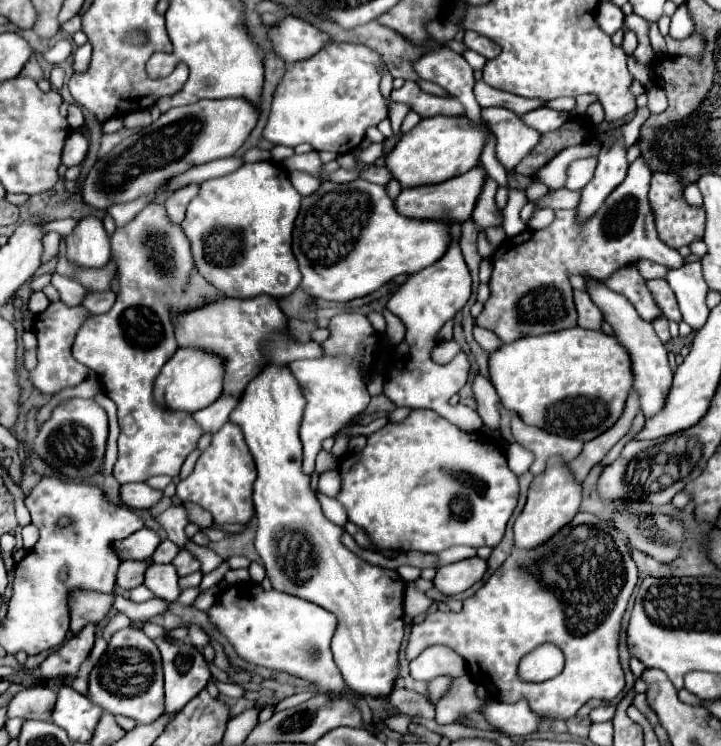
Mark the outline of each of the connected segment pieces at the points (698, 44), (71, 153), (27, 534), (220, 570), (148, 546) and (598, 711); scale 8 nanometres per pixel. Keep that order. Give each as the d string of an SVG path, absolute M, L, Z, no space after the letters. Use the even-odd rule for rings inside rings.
M691 34L689 38L685 38L681 42L673 40L671 36L665 36L665 40L667 40L667 50L673 56L695 56L695 58L699 58L703 54L701 50L705 48L705 40L697 34Z
M71 132L65 142L65 150L63 150L65 168L73 168L73 166L81 164L87 154L87 148L89 148L87 138L81 132Z
M27 524L27 526L23 526L23 546L27 548L27 550L31 550L33 546L35 546L35 542L39 540L39 532L37 532L37 528L33 526L33 524Z
M226 561L214 571L204 574L201 584L199 585L200 592L203 592L215 585L217 585L223 578L225 573L229 570L229 565Z
M141 528L137 534L129 536L127 540L117 542L115 550L121 560L147 560L149 556L153 556L159 542L161 538L157 532L149 528Z
M607 704L607 706L599 706L599 708L593 708L589 715L592 722L607 722L607 720L613 720L615 716L615 704Z

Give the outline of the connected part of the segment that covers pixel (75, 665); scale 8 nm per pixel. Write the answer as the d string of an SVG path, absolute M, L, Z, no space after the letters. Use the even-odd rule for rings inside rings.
M87 624L79 634L61 644L55 652L47 656L41 664L41 672L45 678L67 678L75 676L81 662L89 656L95 640L95 624Z

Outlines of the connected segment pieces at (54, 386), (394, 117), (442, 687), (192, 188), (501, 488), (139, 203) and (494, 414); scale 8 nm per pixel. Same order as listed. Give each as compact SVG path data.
M53 302L53 304L49 304L49 308L45 312L35 316L33 330L39 340L39 348L37 348L39 364L35 370L31 370L31 382L43 394L57 394L59 390L77 386L79 382L83 382L87 378L89 368L85 368L81 362L77 362L71 356L71 346L75 342L77 330L81 328L81 322L85 322L89 316L91 314L85 306L67 306L63 302Z
M392 102L389 107L389 119L392 126L393 135L400 133L402 122L410 111L410 107L403 103Z
M441 676L441 678L435 678L435 680L431 680L431 682L427 682L427 686L429 686L429 692L431 692L431 696L429 696L429 700L435 704L441 696L443 696L443 692L447 692L447 688L449 688L449 682L451 682L451 678L449 676Z
M189 184L177 192L173 192L167 202L165 202L165 210L169 214L169 222L173 224L181 224L183 218L185 218L185 210L187 210L187 204L197 196L199 192L199 186L197 184Z
M413 410L403 422L389 422L367 436L367 446L361 452L347 452L341 458L339 474L341 490L337 500L347 508L349 522L363 528L379 552L417 550L437 554L459 544L495 548L505 534L519 496L517 476L509 470L499 444L483 432L459 430L433 410Z
M151 196L151 198L139 198L139 200L135 200L135 202L127 202L127 204L119 204L119 206L109 208L107 214L115 220L117 228L121 228L121 226L129 224L151 200L155 200L155 196Z
M481 374L475 376L473 392L477 400L477 412L483 418L483 424L489 430L499 432L499 396L489 380L485 380Z

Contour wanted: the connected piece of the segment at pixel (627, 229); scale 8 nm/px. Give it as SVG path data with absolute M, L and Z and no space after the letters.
M639 156L629 166L623 184L607 196L605 204L587 224L575 222L575 210L559 210L555 222L549 228L523 230L513 238L505 238L491 258L491 296L475 322L495 332L505 344L525 336L559 332L577 326L577 310L567 278L569 274L583 272L593 278L607 280L615 270L621 268L621 264L627 266L643 258L667 268L683 266L685 258L677 250L671 250L659 242L653 236L653 230L645 228L651 214L647 200L649 182L651 168Z

